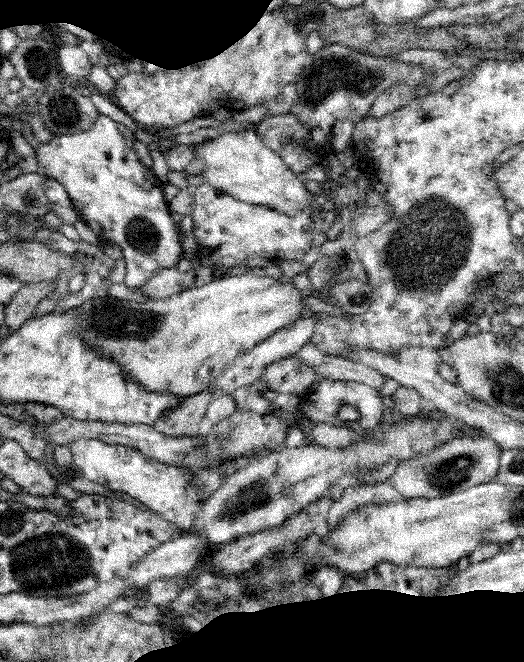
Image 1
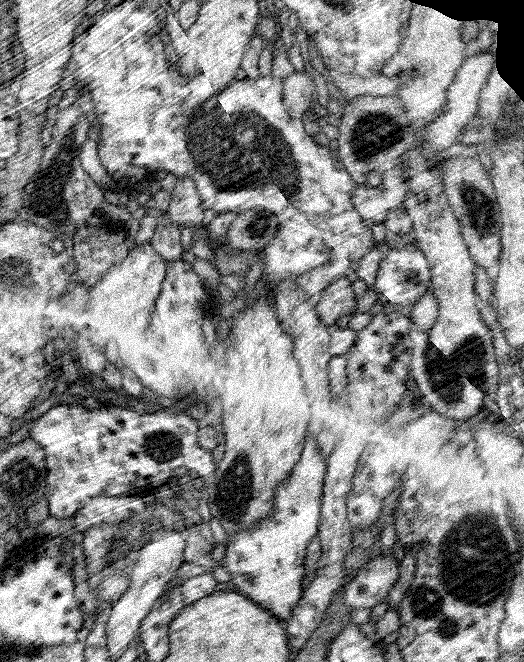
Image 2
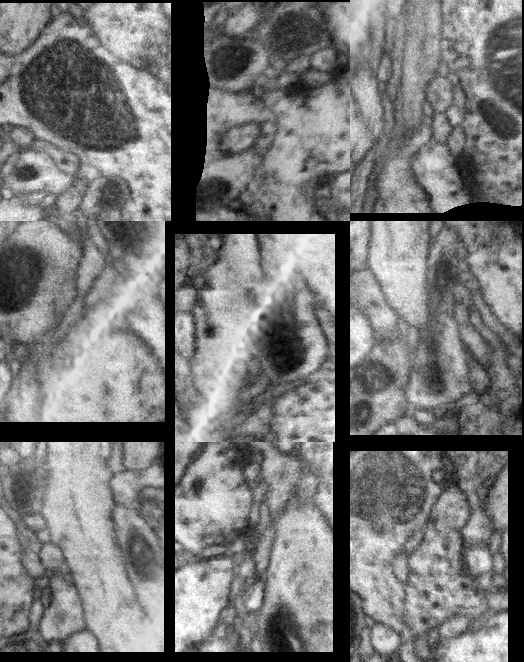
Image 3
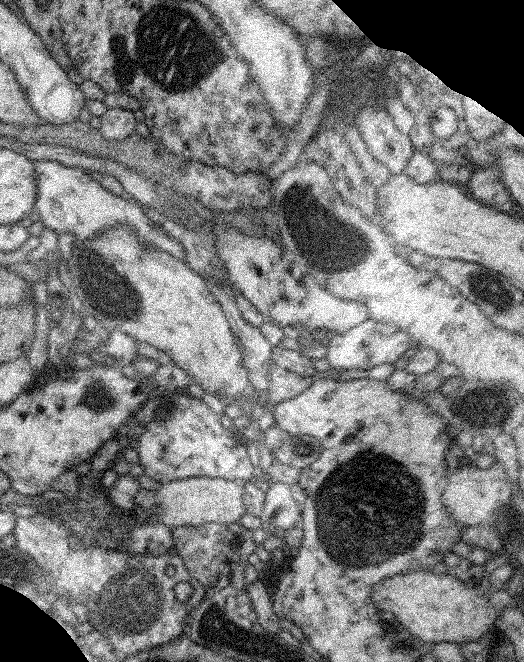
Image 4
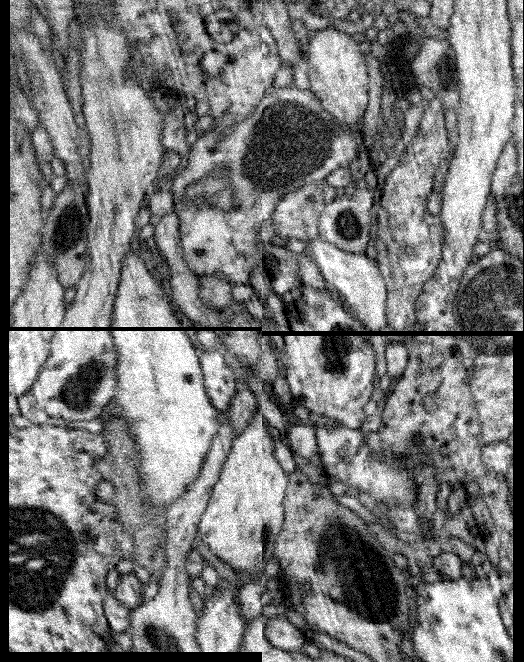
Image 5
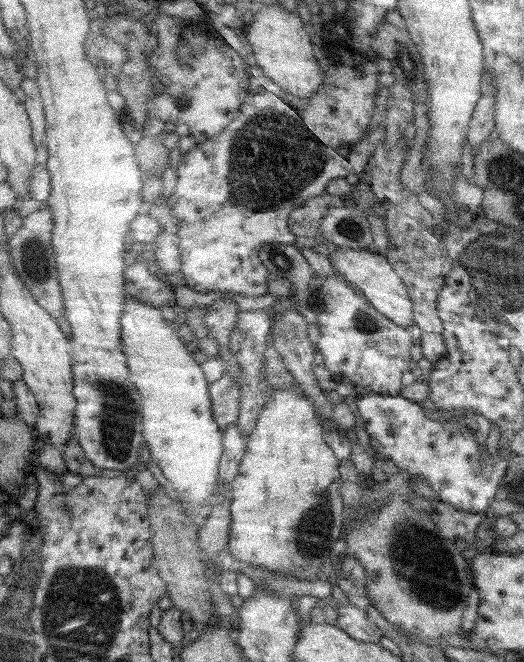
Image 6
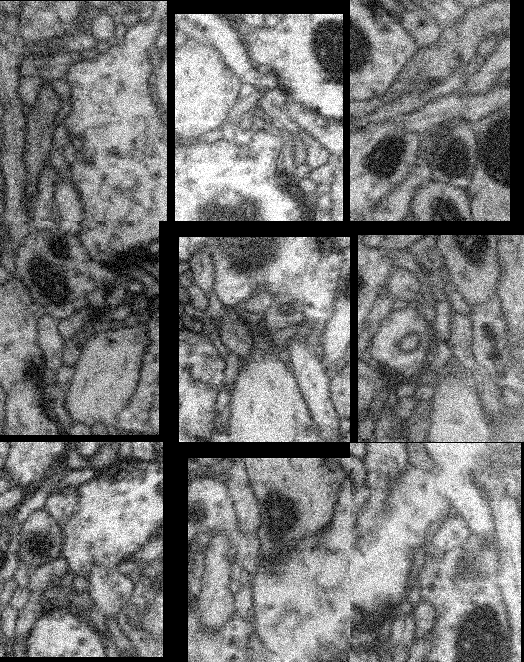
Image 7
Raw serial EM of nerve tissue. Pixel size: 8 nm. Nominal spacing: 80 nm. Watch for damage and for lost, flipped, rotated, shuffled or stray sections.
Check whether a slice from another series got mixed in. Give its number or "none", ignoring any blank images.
none

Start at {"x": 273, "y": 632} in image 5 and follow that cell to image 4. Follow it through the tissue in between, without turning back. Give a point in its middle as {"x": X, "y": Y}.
{"x": 9, "y": 237}

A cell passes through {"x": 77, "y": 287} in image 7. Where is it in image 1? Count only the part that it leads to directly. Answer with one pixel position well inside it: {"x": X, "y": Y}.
{"x": 337, "y": 88}

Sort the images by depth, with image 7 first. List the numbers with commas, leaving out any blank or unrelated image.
7, 1, 2, 4, 3, 6, 5

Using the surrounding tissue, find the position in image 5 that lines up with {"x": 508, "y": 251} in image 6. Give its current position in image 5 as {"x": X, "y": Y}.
{"x": 517, "y": 285}

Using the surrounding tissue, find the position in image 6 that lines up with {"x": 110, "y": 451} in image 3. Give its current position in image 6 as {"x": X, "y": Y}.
{"x": 48, "y": 137}

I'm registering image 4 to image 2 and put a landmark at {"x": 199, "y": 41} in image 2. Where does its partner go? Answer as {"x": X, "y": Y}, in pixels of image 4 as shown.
{"x": 434, "y": 631}

